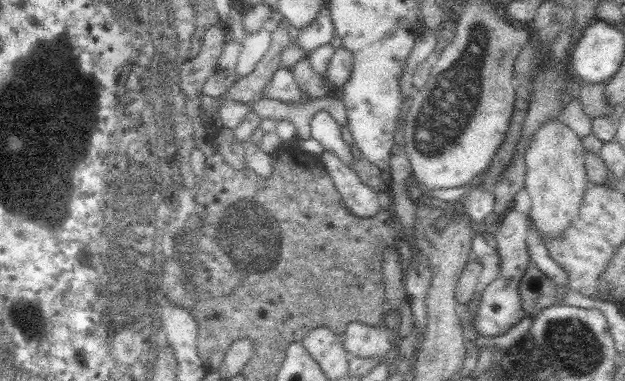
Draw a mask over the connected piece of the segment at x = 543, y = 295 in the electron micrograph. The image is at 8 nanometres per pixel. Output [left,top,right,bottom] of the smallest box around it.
[519,260,558,319]

